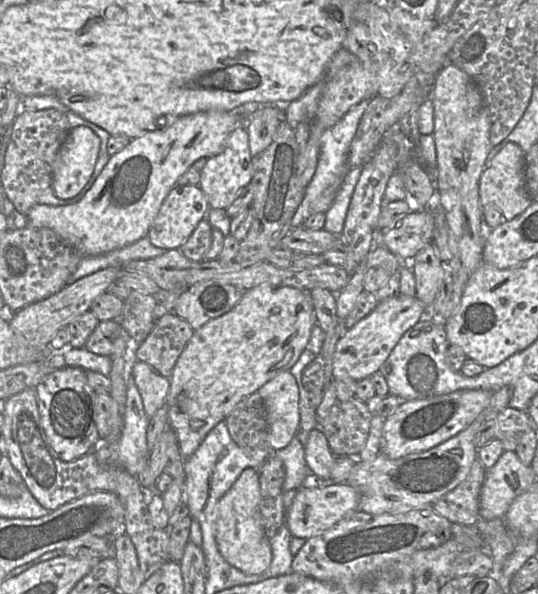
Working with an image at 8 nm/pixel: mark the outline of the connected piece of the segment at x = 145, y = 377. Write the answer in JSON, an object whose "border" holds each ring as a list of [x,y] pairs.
{"border":[[[139,360],[133,366],[132,375],[145,412],[150,418],[159,408],[167,404],[170,380],[160,375],[152,366]]]}

